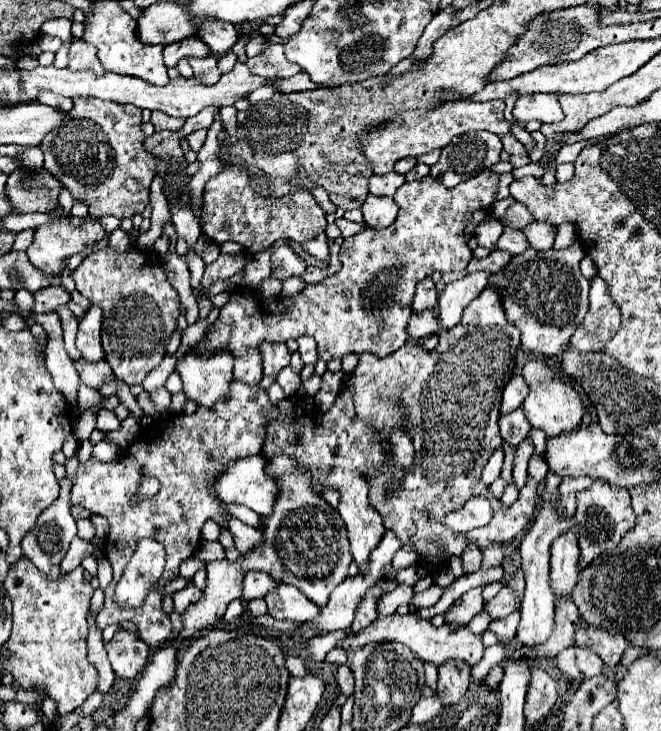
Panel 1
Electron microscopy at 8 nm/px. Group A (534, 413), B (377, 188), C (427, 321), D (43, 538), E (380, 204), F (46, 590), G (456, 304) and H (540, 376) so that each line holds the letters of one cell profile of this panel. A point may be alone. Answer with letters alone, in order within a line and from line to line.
A H
B
C
D
E
F
G

